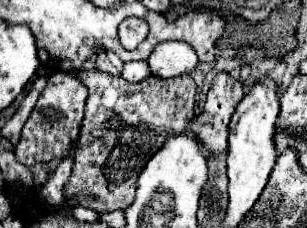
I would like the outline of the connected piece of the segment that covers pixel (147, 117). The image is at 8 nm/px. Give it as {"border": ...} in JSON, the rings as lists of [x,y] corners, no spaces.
{"border":[[[99,70],[93,72],[77,72],[81,82],[89,88],[89,98],[85,106],[85,120],[81,126],[81,142],[75,150],[75,166],[73,174],[69,176],[69,182],[65,184],[65,196],[79,196],[79,204],[85,208],[93,208],[97,212],[113,212],[113,210],[125,210],[135,200],[137,192],[137,176],[141,174],[141,168],[147,164],[149,156],[157,152],[157,148],[163,146],[163,142],[177,132],[183,132],[189,128],[193,120],[193,106],[195,106],[195,82],[189,74],[177,76],[177,78],[157,78],[149,76],[143,82],[131,84],[123,76],[111,76]]]}

